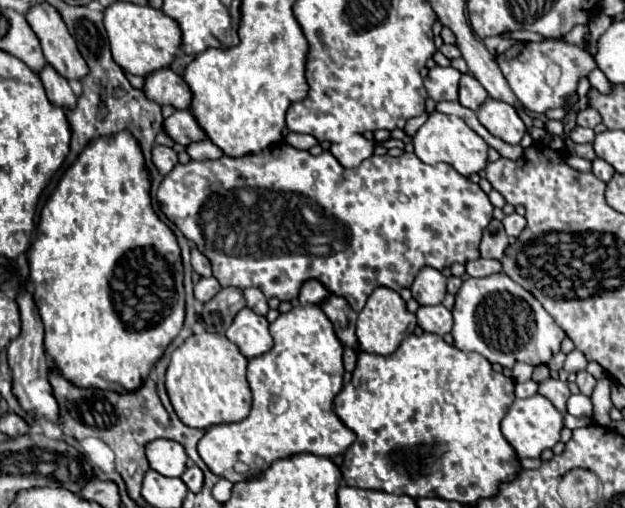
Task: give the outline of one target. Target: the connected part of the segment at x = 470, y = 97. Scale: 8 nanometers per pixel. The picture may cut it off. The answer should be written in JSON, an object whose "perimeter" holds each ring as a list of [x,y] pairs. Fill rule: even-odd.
{"perimeter":[[[463,74],[459,80],[459,102],[465,108],[477,110],[487,100],[487,90],[471,74]]]}

